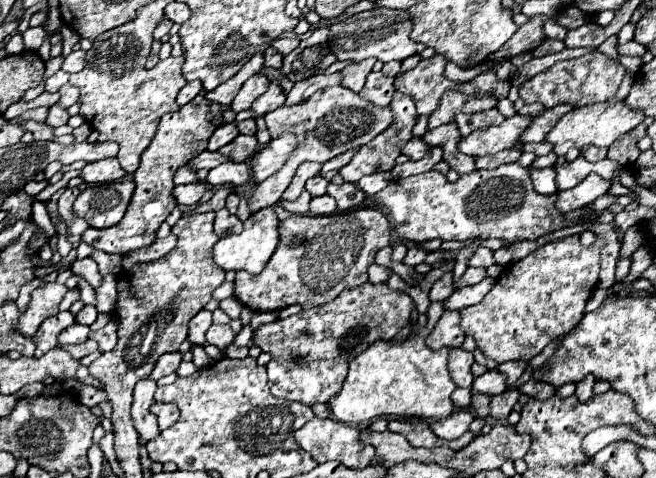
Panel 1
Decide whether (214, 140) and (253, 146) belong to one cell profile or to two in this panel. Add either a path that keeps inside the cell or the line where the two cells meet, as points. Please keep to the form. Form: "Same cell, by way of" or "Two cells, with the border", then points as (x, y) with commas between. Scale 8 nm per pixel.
Two cells, with the border (219, 151), (221, 147), (227, 146), (229, 143), (231, 143), (231, 141), (233, 141), (233, 139), (236, 139), (240, 134)

